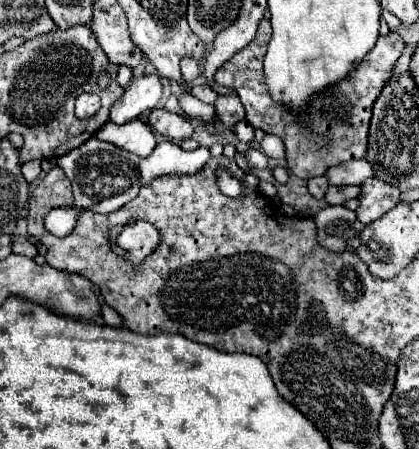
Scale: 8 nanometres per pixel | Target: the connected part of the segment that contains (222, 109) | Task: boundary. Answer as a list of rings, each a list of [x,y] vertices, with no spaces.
[[[221,95],[215,101],[215,109],[217,109],[217,119],[223,123],[225,129],[233,129],[241,119],[245,119],[245,109],[239,103],[237,95]]]

